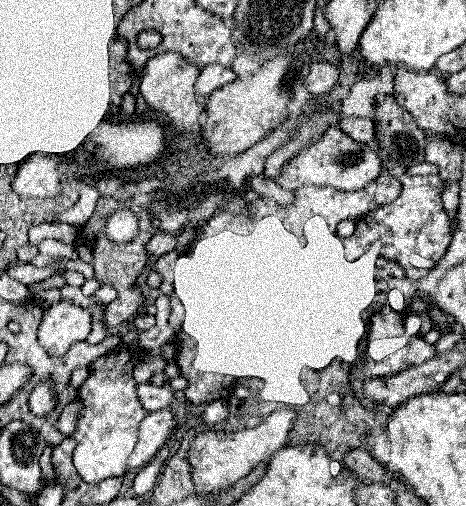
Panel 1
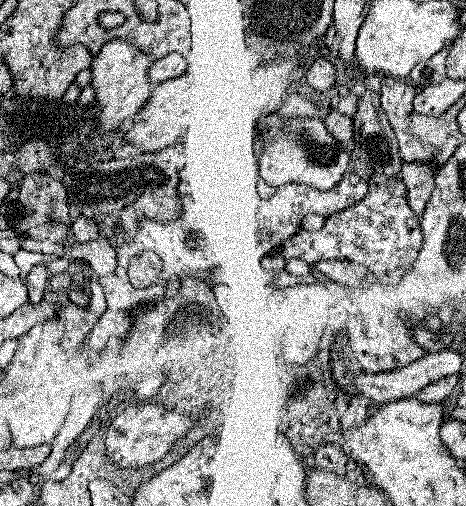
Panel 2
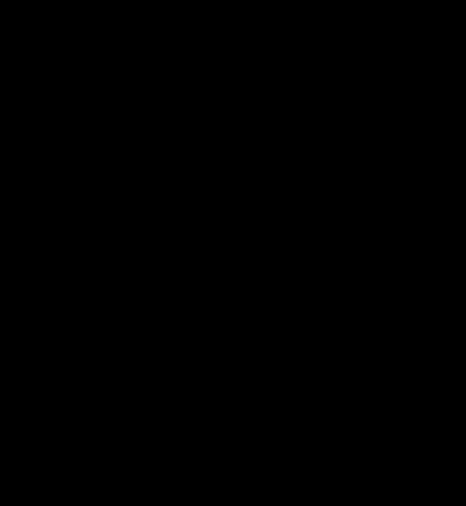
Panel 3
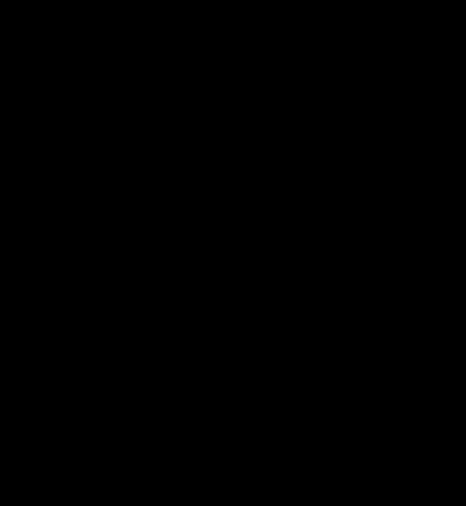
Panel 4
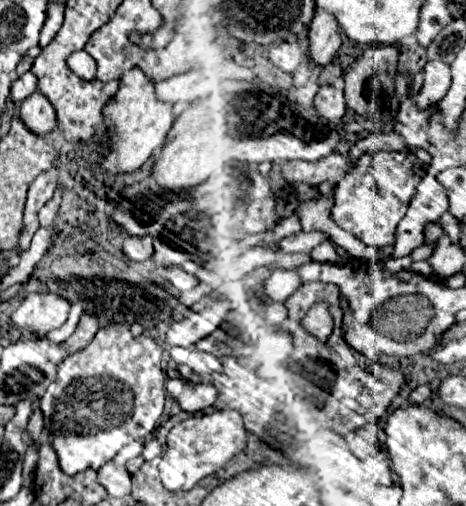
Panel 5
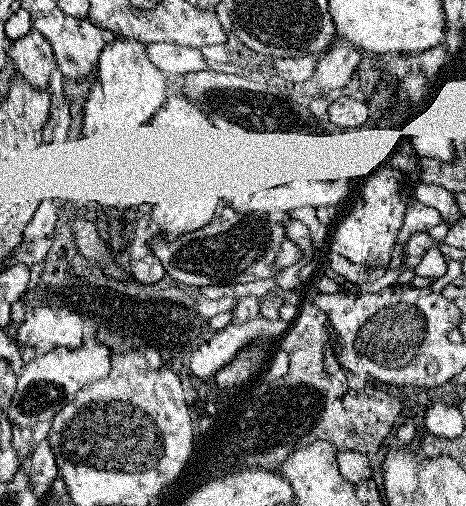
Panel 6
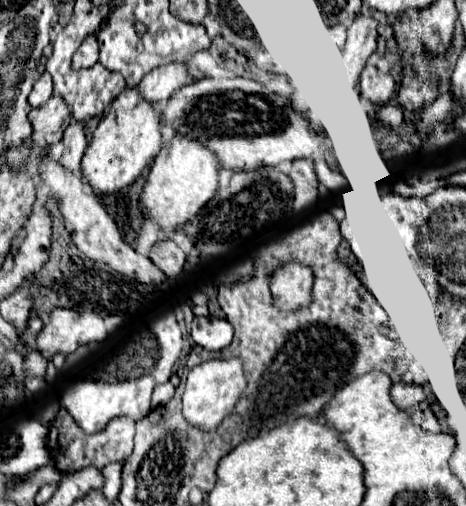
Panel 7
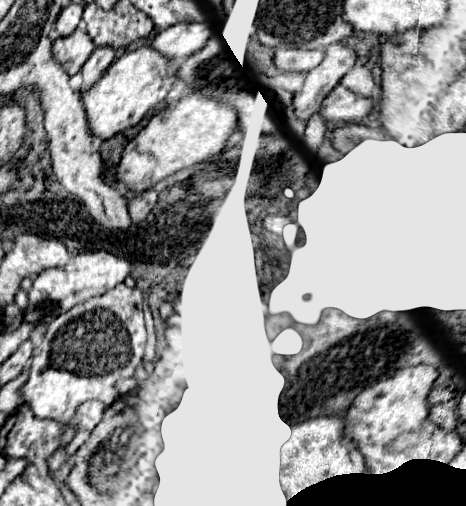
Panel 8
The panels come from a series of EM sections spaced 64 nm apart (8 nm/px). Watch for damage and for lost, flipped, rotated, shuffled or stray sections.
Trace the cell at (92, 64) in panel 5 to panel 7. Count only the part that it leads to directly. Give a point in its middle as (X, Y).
(89, 52)

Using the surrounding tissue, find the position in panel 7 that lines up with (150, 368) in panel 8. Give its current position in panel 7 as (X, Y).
(181, 368)

